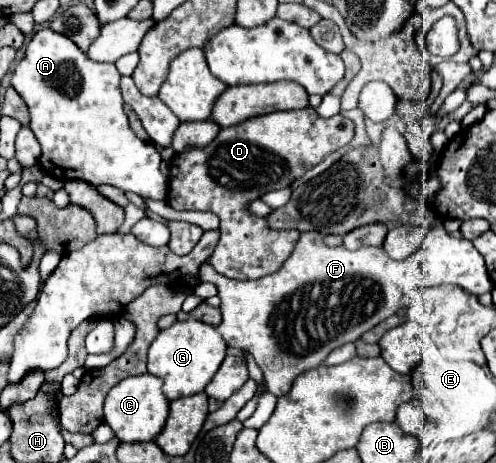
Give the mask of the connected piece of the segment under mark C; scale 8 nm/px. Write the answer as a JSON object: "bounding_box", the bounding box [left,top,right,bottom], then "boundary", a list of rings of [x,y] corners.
{"bounding_box":[103,374,169,442],"boundary":[[[141,374],[123,378],[107,392],[103,402],[105,422],[121,442],[149,442],[163,430],[169,416],[169,400],[161,392],[161,384],[163,380],[159,376]]]}

